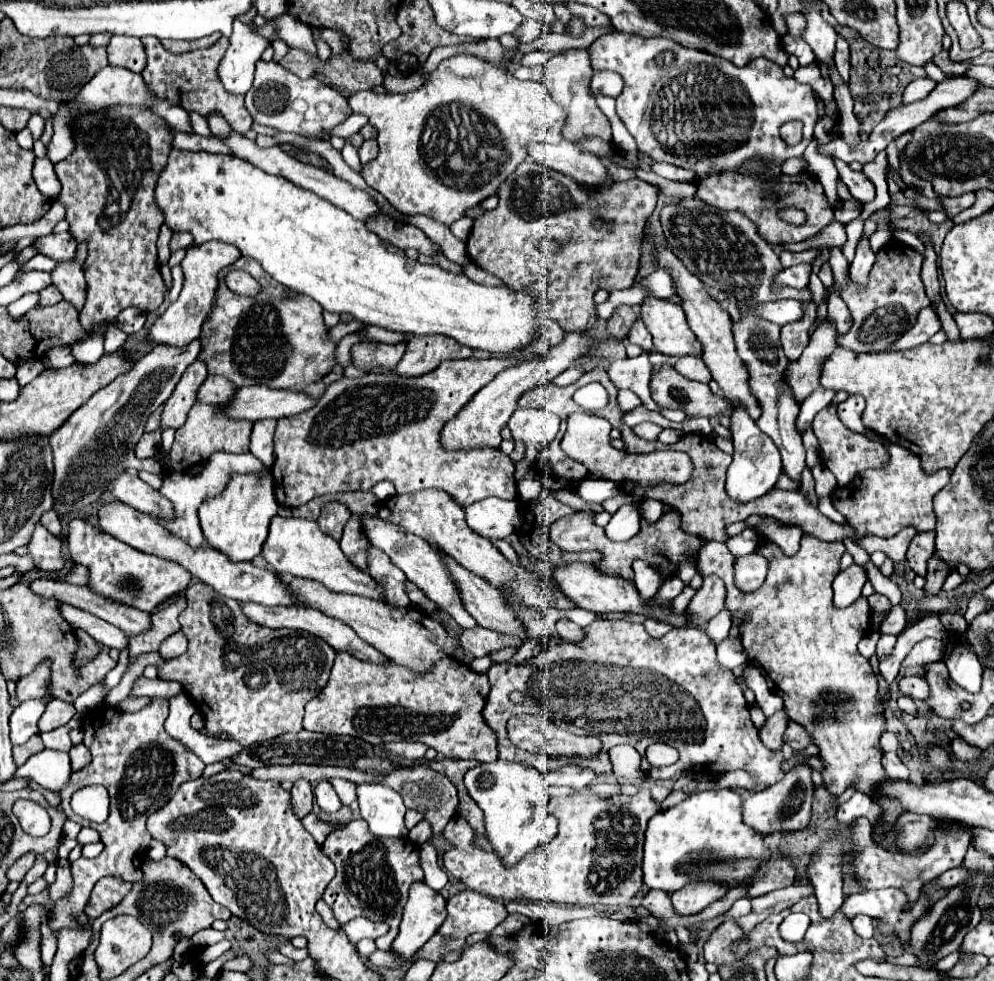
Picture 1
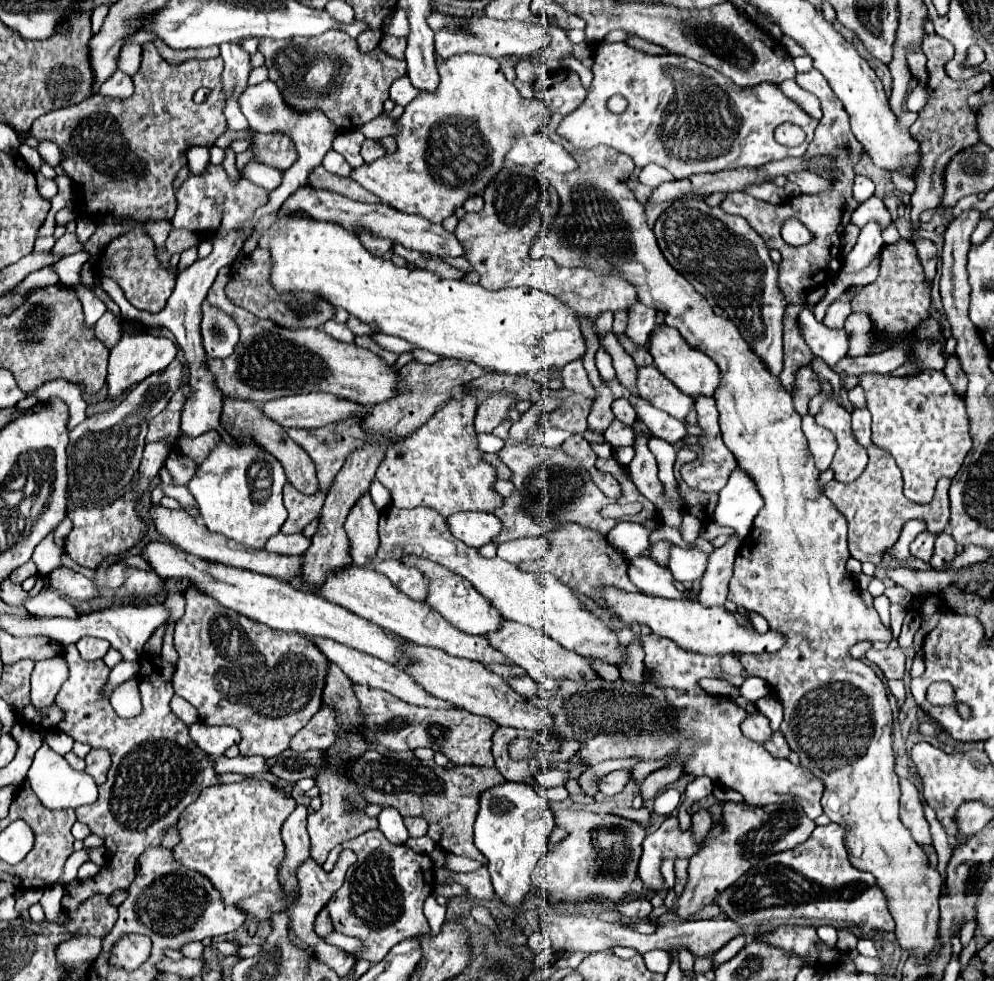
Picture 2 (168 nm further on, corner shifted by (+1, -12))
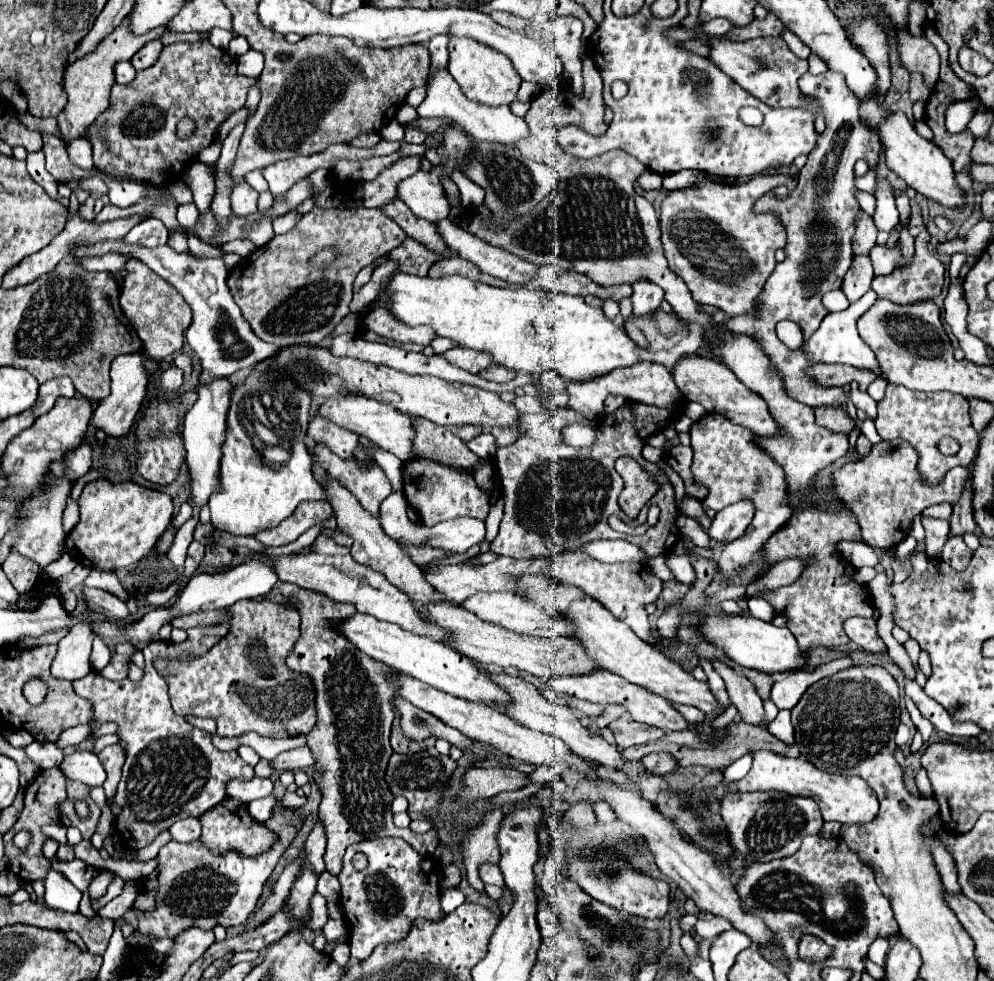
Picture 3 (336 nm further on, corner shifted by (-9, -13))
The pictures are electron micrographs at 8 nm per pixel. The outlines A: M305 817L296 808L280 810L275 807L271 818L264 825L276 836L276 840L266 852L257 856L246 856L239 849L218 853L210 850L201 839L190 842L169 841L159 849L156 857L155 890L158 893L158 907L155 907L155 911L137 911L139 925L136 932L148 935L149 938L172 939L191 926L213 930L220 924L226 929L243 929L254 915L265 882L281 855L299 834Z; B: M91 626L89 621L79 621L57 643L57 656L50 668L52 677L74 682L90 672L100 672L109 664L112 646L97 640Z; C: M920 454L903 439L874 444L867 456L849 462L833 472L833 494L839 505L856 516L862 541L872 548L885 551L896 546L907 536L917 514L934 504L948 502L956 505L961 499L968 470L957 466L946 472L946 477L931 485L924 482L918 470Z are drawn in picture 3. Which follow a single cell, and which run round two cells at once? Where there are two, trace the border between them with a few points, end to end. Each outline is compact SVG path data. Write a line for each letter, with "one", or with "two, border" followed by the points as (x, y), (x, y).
A: one
B: two, border (96, 640), (91, 644), (89, 655), (93, 671)
C: one

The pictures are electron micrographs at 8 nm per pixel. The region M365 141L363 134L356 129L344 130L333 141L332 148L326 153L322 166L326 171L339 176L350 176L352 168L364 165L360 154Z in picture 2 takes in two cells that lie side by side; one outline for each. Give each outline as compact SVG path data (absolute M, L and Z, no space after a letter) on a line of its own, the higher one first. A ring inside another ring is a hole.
M356 129L349 131L344 130L344 133L341 133L341 135L337 136L333 141L332 149L340 153L340 155L343 155L347 163L351 164L351 168L356 168L364 165L360 154L364 141L364 135Z
M332 148L326 153L322 161L322 166L326 171L330 171L330 173L339 176L350 176L352 169L351 164L347 163L343 155L340 155L340 153L337 153L337 151Z

